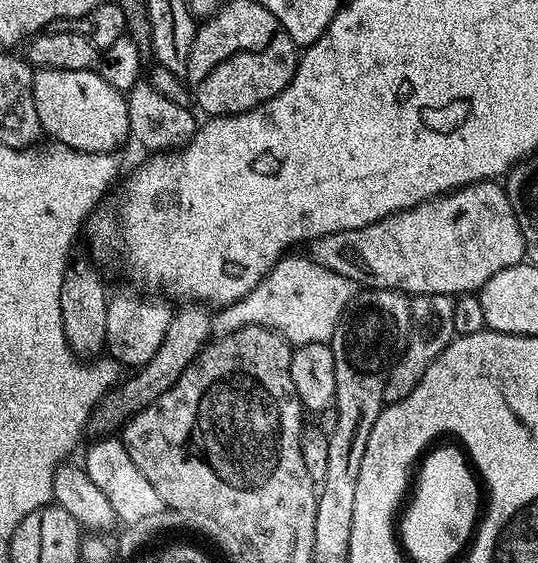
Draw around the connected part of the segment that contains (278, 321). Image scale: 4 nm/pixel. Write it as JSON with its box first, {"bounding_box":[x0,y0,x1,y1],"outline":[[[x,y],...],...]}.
{"bounding_box":[212,256,354,347],"outline":[[[285,256],[245,298],[212,314],[212,332],[216,338],[222,338],[247,326],[264,326],[276,331],[293,347],[311,342],[331,343],[334,328],[353,297],[354,284],[346,276],[322,268],[307,256]]]}

